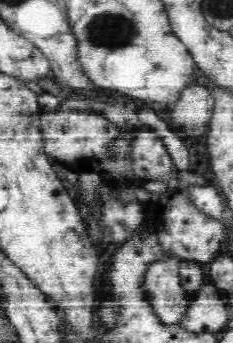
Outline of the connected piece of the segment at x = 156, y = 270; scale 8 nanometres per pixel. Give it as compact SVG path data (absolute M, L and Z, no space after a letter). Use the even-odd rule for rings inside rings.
M168 254L148 262L140 282L144 302L148 303L148 308L160 323L169 327L177 324L189 305L179 275L181 261L180 257Z

